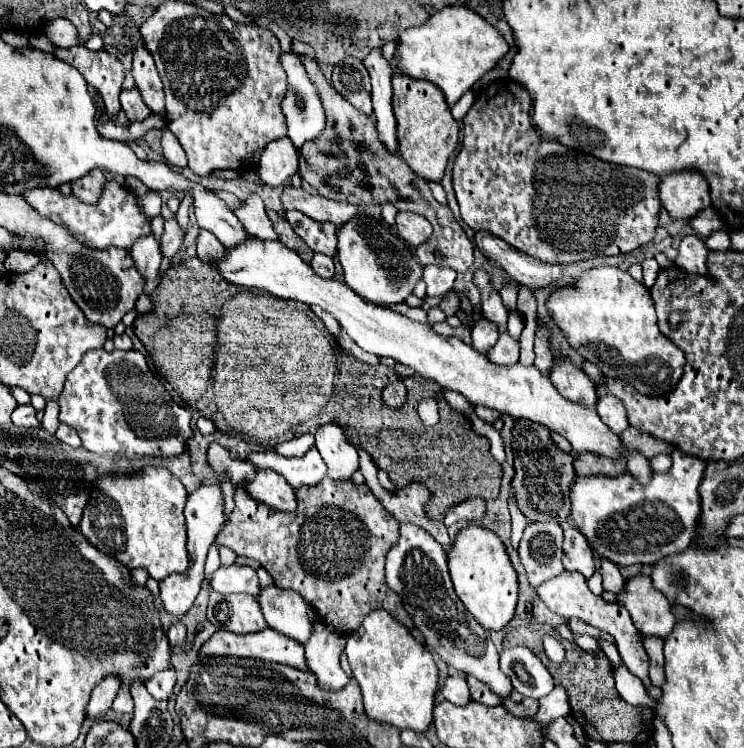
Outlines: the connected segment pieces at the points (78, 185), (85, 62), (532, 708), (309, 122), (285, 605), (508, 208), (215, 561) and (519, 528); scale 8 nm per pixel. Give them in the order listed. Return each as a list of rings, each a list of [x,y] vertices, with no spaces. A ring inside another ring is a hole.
[[[93,170],[87,176],[71,182],[71,188],[73,188],[73,194],[77,198],[81,198],[83,202],[91,202],[93,204],[99,198],[97,194],[101,194],[103,184],[105,184],[105,174],[101,170]]]
[[[73,46],[57,48],[55,56],[67,62],[69,66],[77,68],[87,80],[87,84],[99,92],[109,118],[121,110],[119,92],[123,84],[123,64],[115,54],[109,54],[105,50],[91,52],[83,46]]]
[[[506,698],[502,700],[503,706],[514,716],[527,719],[532,718],[538,710],[539,702],[533,698],[524,698],[521,703],[517,704]]]
[[[283,54],[281,56],[281,64],[287,72],[287,92],[285,92],[285,100],[281,102],[281,110],[285,112],[285,124],[287,124],[287,136],[291,138],[293,146],[297,150],[301,150],[301,146],[309,140],[317,140],[317,136],[321,136],[321,132],[325,130],[325,110],[323,110],[323,104],[321,104],[321,98],[319,98],[319,92],[317,88],[313,86],[313,82],[309,80],[307,72],[305,72],[305,66],[303,62],[299,60],[299,56],[293,56],[293,54]]]
[[[269,586],[261,590],[261,596],[257,600],[261,604],[265,622],[273,630],[301,644],[309,640],[313,624],[307,618],[307,604],[299,592]]]
[[[505,78],[491,82],[467,112],[463,148],[453,168],[453,188],[465,224],[475,232],[491,232],[513,248],[549,264],[625,254],[647,244],[655,236],[657,214],[661,210],[657,196],[659,178],[645,170],[601,162],[555,140],[541,140],[531,126],[529,108],[531,98],[525,88]]]
[[[213,543],[209,548],[207,564],[205,564],[205,582],[207,582],[207,584],[209,584],[209,580],[213,578],[213,572],[215,572],[219,566],[221,566],[221,562],[219,562],[218,545]]]
[[[510,485],[509,488],[509,497],[508,497],[508,508],[511,516],[511,544],[517,549],[519,542],[522,538],[523,531],[525,527],[529,524],[530,520],[526,518],[522,512],[518,509],[515,498],[514,490]]]

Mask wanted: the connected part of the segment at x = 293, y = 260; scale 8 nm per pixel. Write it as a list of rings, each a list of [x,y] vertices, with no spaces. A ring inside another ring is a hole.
[[[249,238],[245,244],[237,244],[237,248],[227,248],[223,260],[213,262],[213,268],[231,284],[245,288],[261,288],[271,292],[277,298],[297,300],[307,306],[321,306],[331,312],[345,332],[367,352],[379,356],[391,356],[397,362],[411,366],[417,374],[435,380],[441,388],[455,390],[463,394],[471,404],[481,404],[485,408],[497,410],[501,414],[509,414],[513,418],[527,418],[547,426],[551,432],[563,434],[571,446],[579,452],[589,450],[601,456],[617,458],[623,452],[617,434],[613,434],[597,416],[595,408],[585,408],[585,404],[573,404],[565,400],[557,388],[553,388],[549,376],[541,374],[535,366],[511,364],[499,366],[493,364],[487,356],[463,344],[455,336],[439,336],[431,326],[413,322],[397,312],[391,312],[383,306],[373,306],[361,296],[357,296],[345,284],[319,278],[309,264],[305,264],[299,254],[279,240],[259,240]]]

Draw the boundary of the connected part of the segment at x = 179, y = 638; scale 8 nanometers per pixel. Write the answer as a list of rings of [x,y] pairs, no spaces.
[[[175,622],[175,624],[169,628],[169,632],[167,632],[167,640],[169,640],[169,644],[175,646],[175,644],[185,642],[185,632],[187,632],[187,628],[183,626],[183,622]]]

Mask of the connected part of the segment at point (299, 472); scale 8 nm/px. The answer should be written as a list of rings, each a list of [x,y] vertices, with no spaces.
[[[315,446],[301,458],[287,458],[287,456],[277,454],[275,450],[269,450],[269,452],[251,454],[249,462],[255,466],[261,466],[261,468],[273,468],[275,472],[283,474],[285,480],[293,488],[319,484],[321,478],[327,474],[325,462]]]

